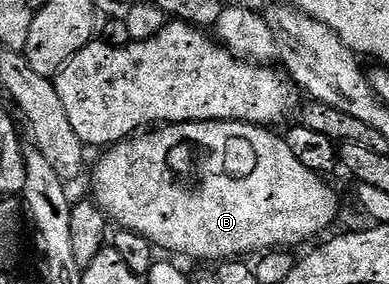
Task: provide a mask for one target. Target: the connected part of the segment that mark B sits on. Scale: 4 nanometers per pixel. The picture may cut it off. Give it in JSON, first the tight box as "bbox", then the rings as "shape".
{"bbox":[91,121,339,263],"shape":[[[181,121],[178,123],[167,123],[162,127],[155,127],[152,133],[144,132],[142,135],[132,135],[127,138],[125,141],[118,142],[106,150],[107,153],[99,162],[95,165],[95,178],[92,179],[91,185],[95,188],[95,194],[93,194],[93,200],[104,213],[107,214],[108,218],[116,226],[122,227],[124,229],[129,229],[131,231],[137,231],[145,239],[149,239],[152,243],[152,246],[156,250],[162,251],[162,249],[168,249],[171,253],[180,253],[183,257],[196,257],[199,261],[215,261],[214,263],[222,263],[228,259],[243,259],[248,255],[246,253],[255,253],[258,249],[263,249],[262,251],[279,251],[284,247],[291,247],[287,245],[299,245],[302,241],[307,241],[310,237],[315,237],[335,216],[339,213],[339,197],[326,185],[324,178],[320,174],[309,171],[309,167],[304,167],[297,158],[293,155],[293,151],[289,151],[286,140],[282,136],[274,137],[272,130],[270,128],[264,127],[262,125],[247,125],[243,121]]]}

